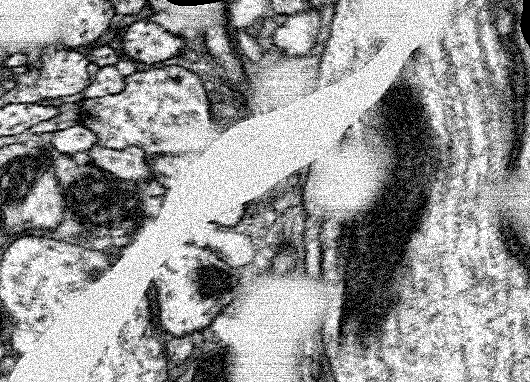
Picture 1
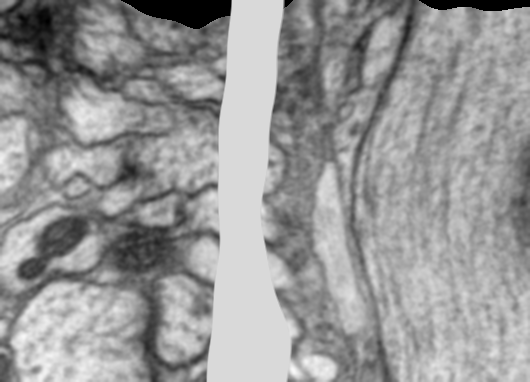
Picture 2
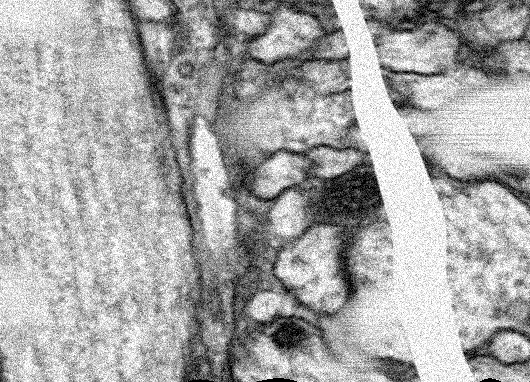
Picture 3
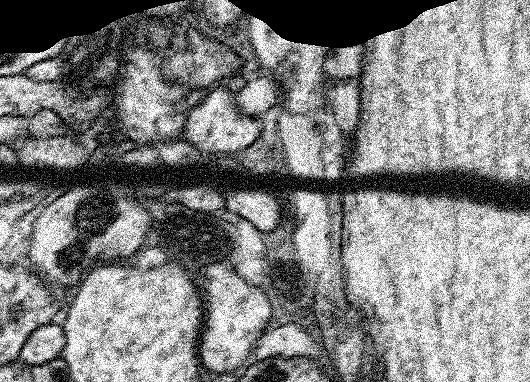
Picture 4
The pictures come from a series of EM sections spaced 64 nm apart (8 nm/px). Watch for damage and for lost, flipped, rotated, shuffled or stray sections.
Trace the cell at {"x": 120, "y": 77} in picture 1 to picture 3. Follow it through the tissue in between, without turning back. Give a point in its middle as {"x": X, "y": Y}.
{"x": 328, "y": 78}

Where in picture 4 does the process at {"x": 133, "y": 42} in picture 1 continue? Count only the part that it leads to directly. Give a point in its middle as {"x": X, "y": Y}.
{"x": 220, "y": 124}

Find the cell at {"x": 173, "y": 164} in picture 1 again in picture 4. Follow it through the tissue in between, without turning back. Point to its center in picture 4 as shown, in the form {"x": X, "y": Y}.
{"x": 255, "y": 201}

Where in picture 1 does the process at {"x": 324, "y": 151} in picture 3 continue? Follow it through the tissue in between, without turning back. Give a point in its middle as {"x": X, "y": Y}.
{"x": 136, "y": 164}

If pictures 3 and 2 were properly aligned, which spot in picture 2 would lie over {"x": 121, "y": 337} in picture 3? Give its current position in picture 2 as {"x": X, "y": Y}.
{"x": 449, "y": 363}

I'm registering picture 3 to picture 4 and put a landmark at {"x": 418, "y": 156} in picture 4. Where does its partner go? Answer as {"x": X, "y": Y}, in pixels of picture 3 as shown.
{"x": 83, "y": 92}

